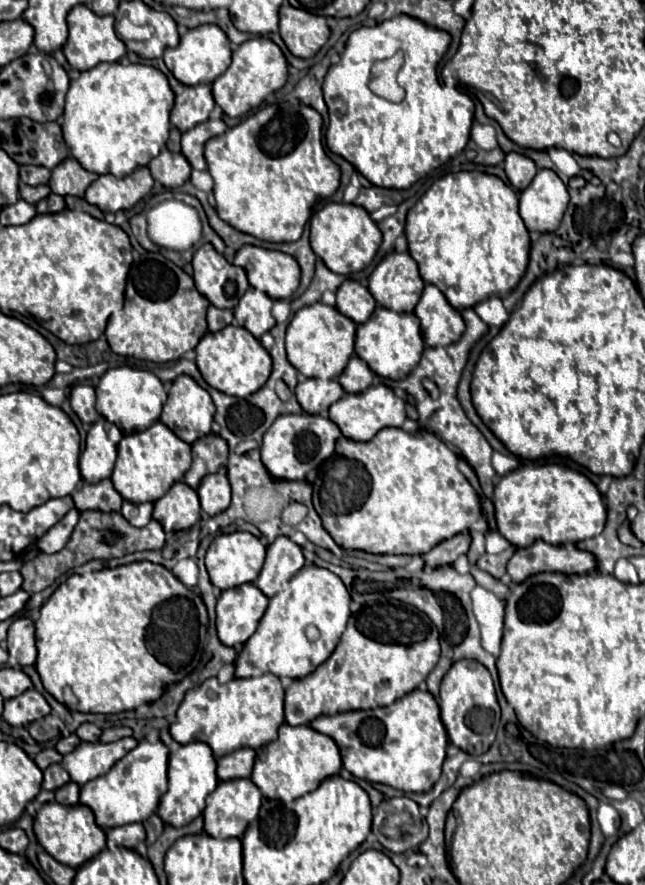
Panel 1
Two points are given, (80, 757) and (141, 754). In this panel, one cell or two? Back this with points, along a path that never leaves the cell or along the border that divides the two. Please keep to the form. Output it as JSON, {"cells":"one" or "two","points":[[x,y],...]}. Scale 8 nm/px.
{"cells":"two","points":[[80,785],[103,776],[103,774],[107,774],[127,752],[130,752],[137,746],[138,741]]}

